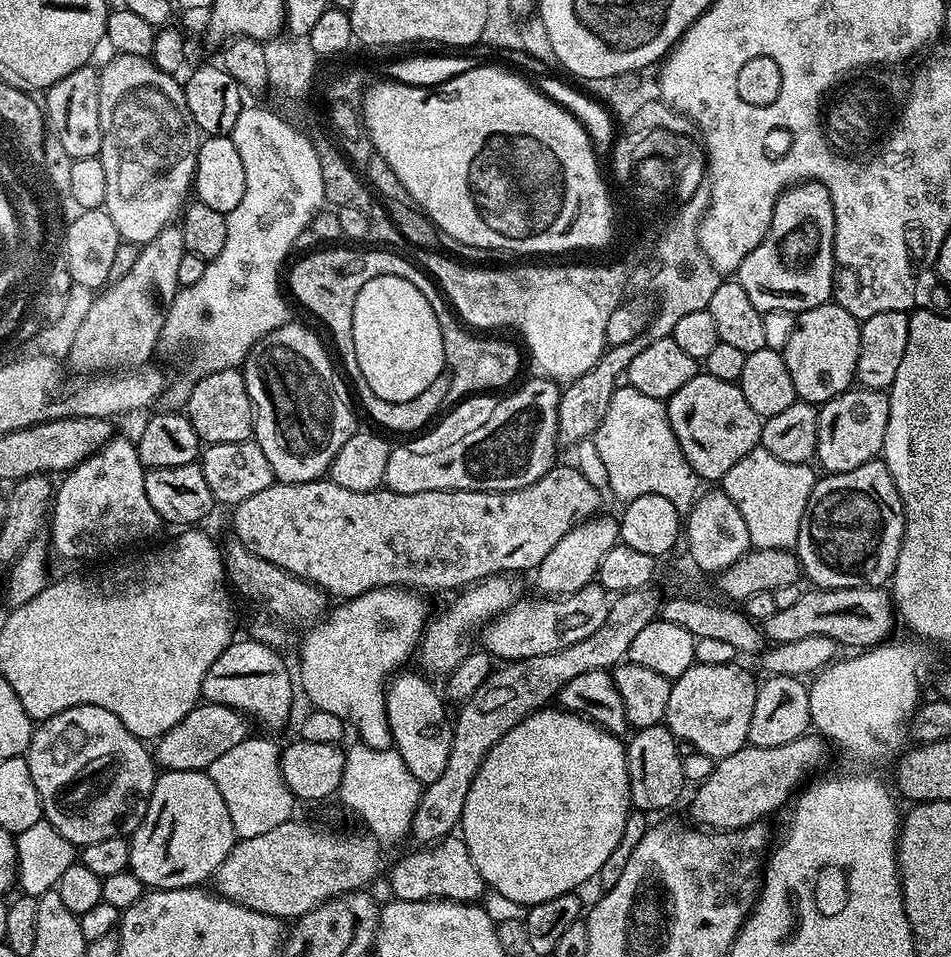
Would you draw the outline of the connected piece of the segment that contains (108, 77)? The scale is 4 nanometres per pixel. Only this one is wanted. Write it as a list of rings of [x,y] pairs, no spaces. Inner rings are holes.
[[[122,52],[113,55],[113,57],[113,60],[105,68],[101,67],[99,69],[100,113],[102,114],[102,134],[104,135],[99,158],[102,162],[102,170],[106,170],[106,198],[102,207],[104,211],[110,214],[110,218],[114,218],[114,226],[118,226],[121,241],[143,246],[154,238],[158,238],[158,234],[162,234],[162,230],[169,227],[181,215],[182,209],[185,207],[186,201],[194,188],[196,163],[198,162],[198,150],[200,149],[202,133],[200,127],[194,122],[194,114],[190,114],[190,106],[186,106],[184,85],[179,79],[176,81],[177,77],[173,73],[162,71],[157,64],[152,63],[151,59],[146,56],[135,56],[134,54]]]

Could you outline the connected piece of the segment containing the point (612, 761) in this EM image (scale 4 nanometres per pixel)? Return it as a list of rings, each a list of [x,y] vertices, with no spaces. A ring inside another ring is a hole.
[[[545,706],[538,712],[532,712],[522,722],[518,722],[518,726],[514,726],[514,730],[506,733],[486,754],[482,766],[478,766],[478,774],[474,774],[474,782],[470,782],[470,794],[466,794],[466,806],[462,806],[458,832],[466,842],[470,858],[474,858],[474,866],[478,866],[478,874],[482,874],[485,885],[491,891],[504,895],[521,906],[531,906],[538,902],[546,902],[546,898],[558,898],[558,894],[583,889],[592,876],[598,874],[598,870],[605,865],[606,858],[618,846],[629,811],[630,782],[625,741],[574,712],[566,712],[559,706]]]

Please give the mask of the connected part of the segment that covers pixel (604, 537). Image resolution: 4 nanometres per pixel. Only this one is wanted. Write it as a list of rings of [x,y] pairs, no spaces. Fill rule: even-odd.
[[[614,515],[599,518],[589,518],[575,524],[563,538],[542,558],[539,568],[535,569],[537,593],[548,598],[563,598],[582,590],[587,584],[597,579],[602,558],[610,554],[610,550],[620,540],[620,522]],[[601,519],[601,520],[600,520]]]

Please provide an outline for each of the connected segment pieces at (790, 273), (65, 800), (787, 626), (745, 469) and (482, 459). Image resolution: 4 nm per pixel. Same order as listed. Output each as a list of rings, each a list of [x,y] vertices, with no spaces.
[[[801,182],[777,195],[768,232],[746,254],[738,269],[738,279],[758,311],[799,314],[833,299],[836,269],[834,206],[830,194],[826,186]]]
[[[89,704],[39,721],[33,727],[26,759],[44,806],[43,819],[77,846],[102,842],[102,838],[131,837],[146,814],[158,775],[149,745],[130,734],[110,710]]]
[[[816,588],[815,590],[801,591],[798,602],[788,609],[776,609],[770,618],[762,622],[762,631],[769,641],[776,644],[786,642],[798,642],[798,638],[810,638],[811,636],[825,636],[830,638],[837,646],[844,644],[848,650],[867,650],[877,644],[885,643],[892,632],[892,620],[894,621],[894,609],[891,595],[884,588]]]
[[[757,446],[727,471],[720,486],[742,514],[753,547],[761,548],[764,536],[768,536],[768,544],[784,544],[792,550],[795,549],[798,530],[802,526],[806,502],[817,479],[817,469],[811,463],[778,462],[774,454]]]
[[[535,379],[526,381],[524,385],[521,383],[504,394],[509,396],[502,397],[485,414],[484,420],[468,424],[467,403],[460,402],[449,411],[453,411],[449,416],[441,415],[431,430],[409,439],[412,440],[409,444],[400,444],[397,448],[395,445],[388,453],[383,487],[398,494],[422,494],[430,490],[509,492],[530,486],[530,482],[538,482],[538,478],[542,478],[542,474],[549,472],[557,463],[558,408],[562,388],[555,380]]]

